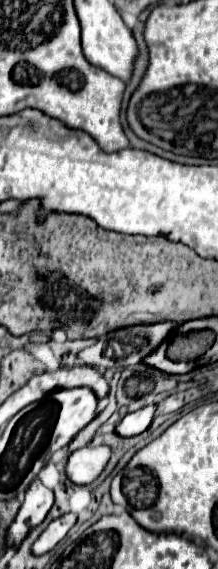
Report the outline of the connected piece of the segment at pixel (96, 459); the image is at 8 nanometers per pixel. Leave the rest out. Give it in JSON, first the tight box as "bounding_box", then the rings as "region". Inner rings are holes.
{"bounding_box":[66,446,110,484],"region":[[[84,446],[70,454],[66,476],[72,484],[92,484],[110,458],[108,446]]]}

